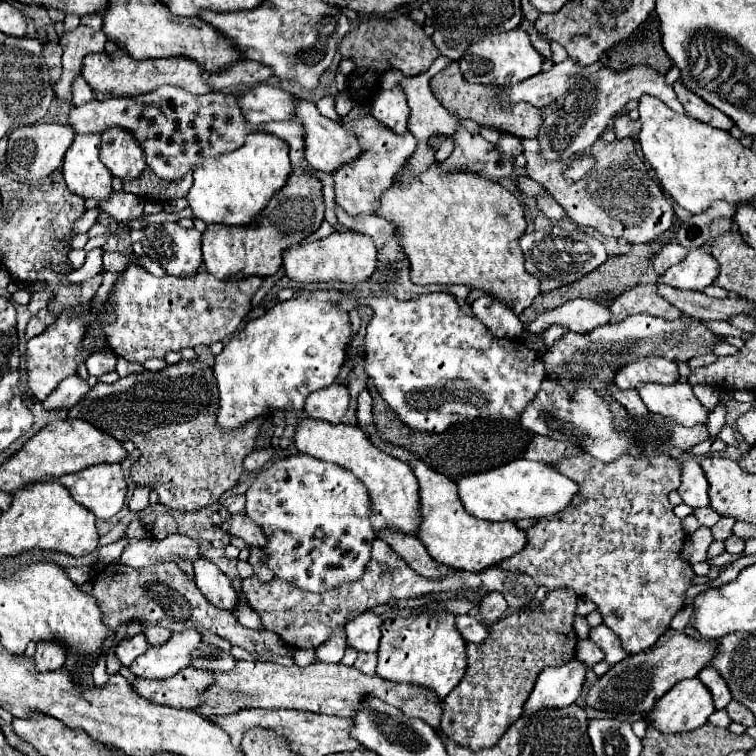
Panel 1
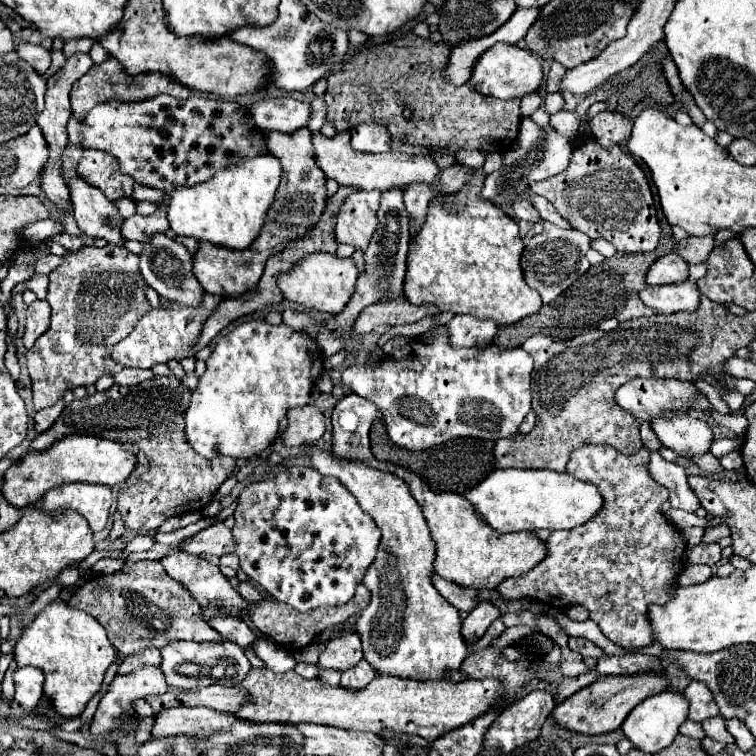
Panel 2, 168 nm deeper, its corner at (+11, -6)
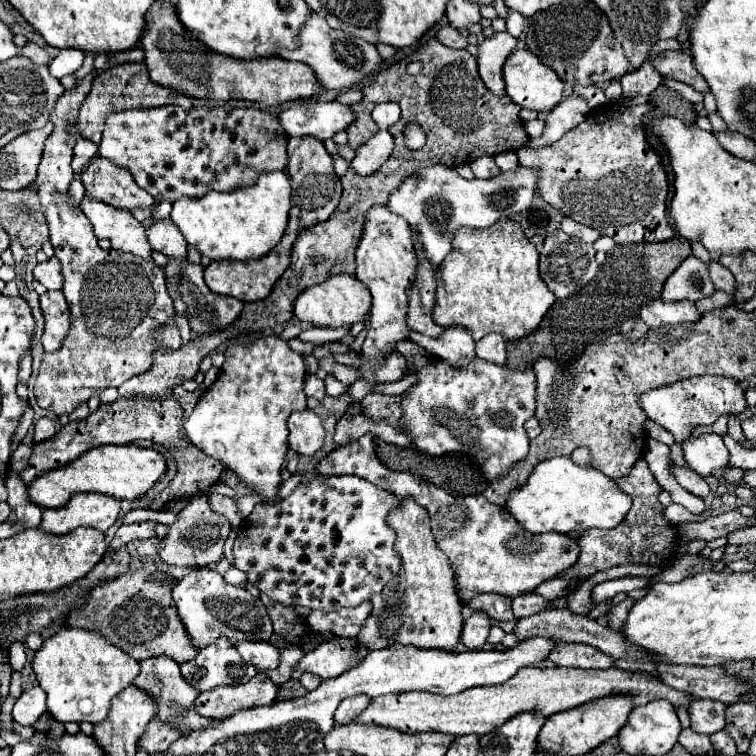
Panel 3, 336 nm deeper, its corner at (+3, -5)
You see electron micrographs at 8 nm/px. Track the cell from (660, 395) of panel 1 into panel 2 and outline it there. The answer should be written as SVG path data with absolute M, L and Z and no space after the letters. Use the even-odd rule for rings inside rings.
M674 413L658 415L650 419L650 425L660 439L660 443L678 455L692 459L694 455L702 455L712 445L712 429L706 421L692 417L690 413Z

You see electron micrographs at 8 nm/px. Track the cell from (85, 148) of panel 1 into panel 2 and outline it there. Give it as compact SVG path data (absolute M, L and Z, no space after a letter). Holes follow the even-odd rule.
M78 175L68 179L68 189L72 201L72 215L82 233L102 237L108 243L124 245L124 239L120 235L122 217L116 205L108 201L106 195L98 191L98 187L92 187Z

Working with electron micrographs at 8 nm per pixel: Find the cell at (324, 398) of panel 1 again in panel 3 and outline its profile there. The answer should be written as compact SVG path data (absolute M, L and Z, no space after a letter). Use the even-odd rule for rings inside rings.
M302 410L294 412L288 418L288 446L296 454L312 456L322 448L324 442L324 426L322 420L312 412L312 410Z

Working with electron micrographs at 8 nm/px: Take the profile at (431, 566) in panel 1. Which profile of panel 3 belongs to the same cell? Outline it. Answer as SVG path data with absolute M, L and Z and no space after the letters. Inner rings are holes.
M478 594L476 598L472 598L468 602L468 606L472 610L486 612L492 620L498 620L498 622L514 620L514 612L512 612L510 598L500 596L500 594Z

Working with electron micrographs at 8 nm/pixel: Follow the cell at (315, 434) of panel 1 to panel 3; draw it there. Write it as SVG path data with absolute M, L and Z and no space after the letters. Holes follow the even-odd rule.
M400 498L400 508L388 516L388 524L398 534L396 550L402 558L402 568L380 594L372 596L374 610L358 640L366 642L372 650L392 644L412 644L452 652L462 634L462 604L456 594L452 566L432 538L428 512L412 498Z

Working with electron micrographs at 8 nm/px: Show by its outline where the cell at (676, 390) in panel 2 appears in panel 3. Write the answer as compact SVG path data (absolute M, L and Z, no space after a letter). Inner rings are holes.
M694 376L670 386L660 386L656 390L644 392L640 396L640 406L650 420L664 426L678 444L690 438L696 426L710 426L722 414L740 414L748 404L740 382L724 376Z

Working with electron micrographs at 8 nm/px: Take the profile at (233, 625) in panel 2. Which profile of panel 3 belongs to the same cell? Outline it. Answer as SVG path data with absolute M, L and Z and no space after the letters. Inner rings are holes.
M240 642L236 644L236 650L258 672L274 670L280 664L280 652L270 642Z

